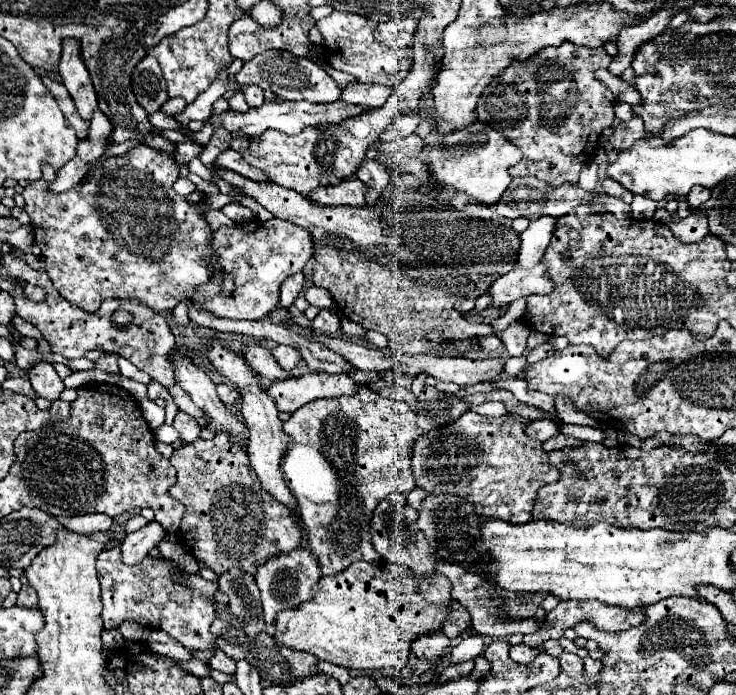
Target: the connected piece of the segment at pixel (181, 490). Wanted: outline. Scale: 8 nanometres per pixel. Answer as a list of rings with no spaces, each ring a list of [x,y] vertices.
[[[224,431],[210,441],[196,439],[196,443],[176,449],[170,457],[170,463],[176,469],[176,483],[168,489],[168,495],[172,495],[186,507],[178,531],[180,541],[196,561],[204,563],[216,575],[222,575],[232,567],[248,575],[256,575],[256,567],[260,567],[260,563],[266,563],[268,559],[280,553],[294,551],[302,545],[304,529],[300,527],[300,519],[296,519],[296,515],[292,515],[288,507],[284,507],[280,501],[268,495],[268,491],[262,489],[256,471],[252,471],[250,467],[246,447],[236,447],[236,443],[232,443],[232,439],[224,435]]]

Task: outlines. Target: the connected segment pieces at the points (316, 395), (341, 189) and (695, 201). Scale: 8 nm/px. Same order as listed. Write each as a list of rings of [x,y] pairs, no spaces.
[[[306,373],[300,377],[292,377],[284,383],[272,383],[266,391],[272,399],[276,399],[278,411],[296,411],[316,399],[354,395],[358,387],[360,385],[346,373]]]
[[[346,179],[344,183],[338,183],[336,187],[320,187],[320,191],[312,191],[308,199],[318,205],[328,205],[328,207],[338,207],[338,205],[362,207],[364,191],[366,187],[360,179]]]
[[[692,187],[692,191],[688,193],[686,199],[688,199],[688,203],[692,207],[700,207],[704,201],[710,199],[710,189],[706,189],[706,187]]]

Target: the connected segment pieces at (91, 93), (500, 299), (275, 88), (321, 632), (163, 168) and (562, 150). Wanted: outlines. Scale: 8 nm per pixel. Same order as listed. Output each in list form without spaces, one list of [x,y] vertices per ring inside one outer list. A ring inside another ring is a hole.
[[[68,39],[68,43],[64,43],[58,71],[64,77],[64,87],[68,89],[70,97],[74,99],[80,117],[90,119],[92,111],[98,105],[98,99],[96,99],[96,91],[92,87],[92,79],[88,79],[88,69],[84,67],[84,59],[80,59],[80,47],[76,47],[76,43],[72,43],[72,39]]]
[[[544,263],[532,269],[516,267],[510,273],[498,277],[490,287],[490,307],[506,307],[516,299],[528,295],[548,295],[552,291],[552,279],[548,277]]]
[[[270,49],[264,51],[250,61],[244,63],[240,73],[236,75],[236,83],[242,85],[258,85],[262,89],[270,89],[274,95],[278,95],[284,101],[310,101],[310,103],[332,103],[340,99],[340,87],[338,83],[314,61],[306,57],[296,57],[290,51]]]
[[[386,559],[374,563],[356,561],[340,575],[322,577],[318,581],[318,593],[314,595],[312,601],[302,603],[302,607],[298,609],[282,611],[274,625],[274,639],[278,645],[312,653],[322,661],[342,665],[346,669],[368,669],[368,671],[382,667],[402,669],[408,663],[410,643],[416,637],[442,631],[448,619],[448,607],[452,605],[450,591],[452,583],[438,571],[430,577],[420,577],[412,575],[412,571],[406,565],[388,563]]]
[[[138,145],[138,147],[134,147],[128,155],[118,157],[116,163],[102,163],[98,169],[94,169],[94,173],[90,175],[88,183],[76,185],[74,189],[70,189],[70,191],[66,191],[66,193],[50,193],[50,191],[46,189],[48,183],[56,177],[56,169],[44,165],[42,173],[44,173],[44,175],[42,175],[40,181],[34,181],[34,183],[30,183],[30,185],[24,189],[24,193],[22,193],[24,199],[26,199],[26,207],[24,207],[24,209],[26,209],[26,213],[32,217],[34,239],[36,239],[36,243],[38,243],[40,249],[42,249],[42,261],[44,261],[46,273],[50,275],[50,279],[52,279],[56,291],[58,291],[66,301],[74,303],[76,307],[84,309],[86,313],[94,313],[94,311],[100,307],[100,303],[102,303],[104,299],[138,299],[138,301],[144,303],[146,307],[150,307],[150,309],[154,309],[154,311],[158,311],[158,313],[164,313],[164,311],[174,309],[174,307],[176,307],[178,303],[182,303],[182,301],[192,301],[196,289],[198,289],[200,285],[208,283],[208,281],[212,279],[214,273],[222,271],[220,265],[218,265],[216,259],[214,259],[212,231],[210,231],[206,219],[198,215],[196,205],[190,205],[182,195],[178,195],[178,193],[172,189],[174,181],[180,177],[180,169],[178,169],[178,165],[174,163],[172,155],[160,153],[160,151],[156,151],[156,149],[148,147],[148,145]]]
[[[564,43],[560,47],[546,47],[524,63],[512,63],[502,75],[494,77],[492,83],[482,91],[476,105],[476,119],[500,131],[510,143],[516,143],[522,151],[520,163],[510,167],[512,177],[532,175],[540,181],[546,181],[552,187],[560,187],[564,183],[578,183],[582,165],[592,159],[594,147],[602,129],[610,127],[614,121],[614,93],[594,77],[594,71],[600,67],[608,67],[612,57],[604,47],[588,49],[572,43]]]

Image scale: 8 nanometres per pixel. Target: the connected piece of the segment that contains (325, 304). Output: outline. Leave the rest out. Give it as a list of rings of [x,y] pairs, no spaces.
[[[310,287],[304,297],[308,299],[310,305],[316,305],[316,307],[320,307],[320,309],[330,309],[330,307],[334,307],[334,301],[332,301],[330,293],[328,293],[326,289],[322,289],[322,287]]]

